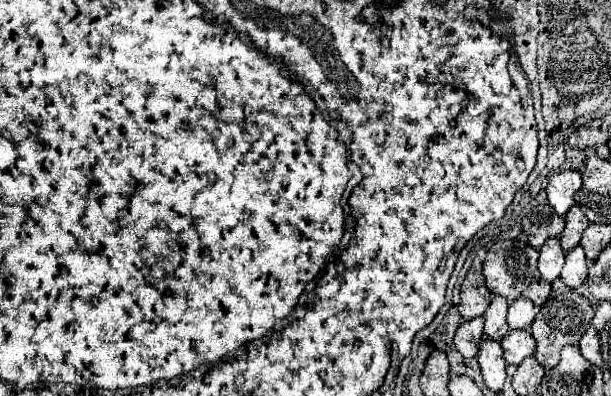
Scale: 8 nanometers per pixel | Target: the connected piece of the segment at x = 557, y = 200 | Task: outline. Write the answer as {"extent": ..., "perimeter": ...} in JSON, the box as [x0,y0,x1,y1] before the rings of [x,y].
{"extent":[546,171,582,215],"perimeter":[[[560,171],[550,177],[546,193],[548,203],[554,207],[558,215],[566,215],[566,211],[574,203],[574,193],[582,187],[582,175],[578,171]]]}

